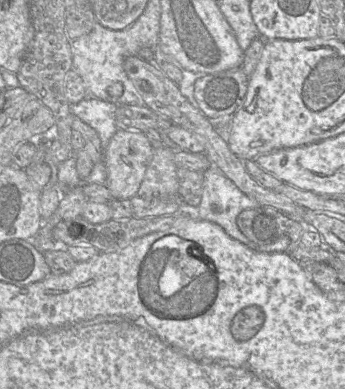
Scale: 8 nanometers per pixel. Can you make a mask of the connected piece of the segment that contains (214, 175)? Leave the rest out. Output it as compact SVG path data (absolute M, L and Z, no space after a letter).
M215 165L203 171L203 191L197 219L221 226L231 238L256 252L260 252L261 245L249 240L239 230L237 216L243 210L259 206L255 199L243 193Z

